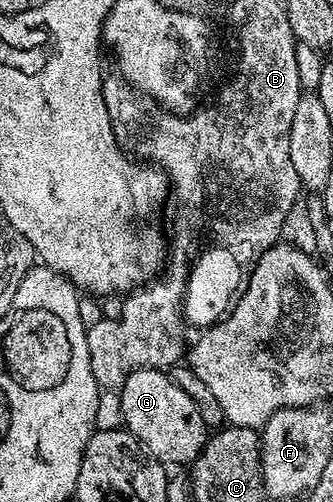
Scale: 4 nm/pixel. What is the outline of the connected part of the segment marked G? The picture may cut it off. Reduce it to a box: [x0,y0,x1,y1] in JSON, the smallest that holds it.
[121,368,207,465]

